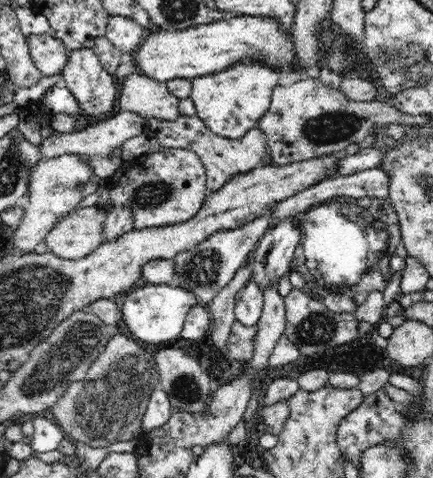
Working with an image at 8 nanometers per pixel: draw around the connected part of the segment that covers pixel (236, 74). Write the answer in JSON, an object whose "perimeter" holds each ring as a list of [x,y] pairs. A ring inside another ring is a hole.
{"perimeter":[[[243,60],[221,72],[190,79],[190,98],[195,104],[197,117],[216,135],[228,139],[241,138],[247,131],[257,127],[258,120],[269,112],[272,92],[279,85],[281,73],[282,70],[275,70],[264,62]]]}

